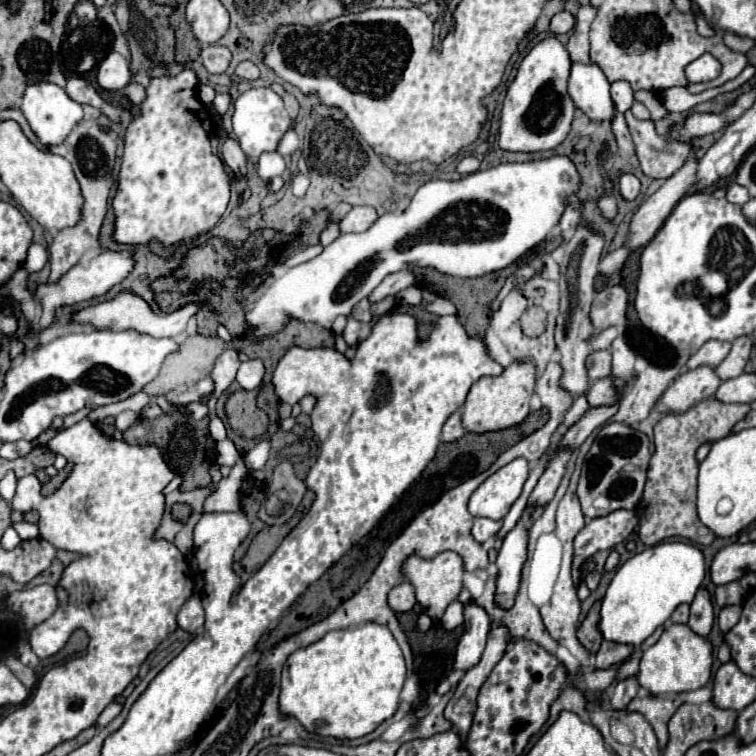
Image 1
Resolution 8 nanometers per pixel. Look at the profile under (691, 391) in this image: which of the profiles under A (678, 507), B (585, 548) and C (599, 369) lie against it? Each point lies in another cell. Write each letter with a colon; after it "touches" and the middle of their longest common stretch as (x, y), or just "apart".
A: touches (692, 406)
B: apart
C: apart

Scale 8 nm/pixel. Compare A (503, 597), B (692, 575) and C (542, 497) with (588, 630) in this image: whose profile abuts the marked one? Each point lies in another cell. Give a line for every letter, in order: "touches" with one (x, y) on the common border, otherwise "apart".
A: apart
B: touches (598, 620)
C: apart

